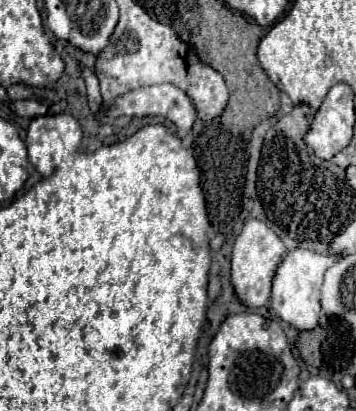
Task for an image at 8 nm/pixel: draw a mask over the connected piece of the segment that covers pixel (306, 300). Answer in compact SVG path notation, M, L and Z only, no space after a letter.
M296 248L284 256L280 262L276 276L274 276L274 286L272 286L272 310L276 316L280 316L284 322L294 326L296 330L312 330L318 326L318 320L322 315L320 302L320 286L324 272L334 264L336 260L332 256L316 254L310 250Z

